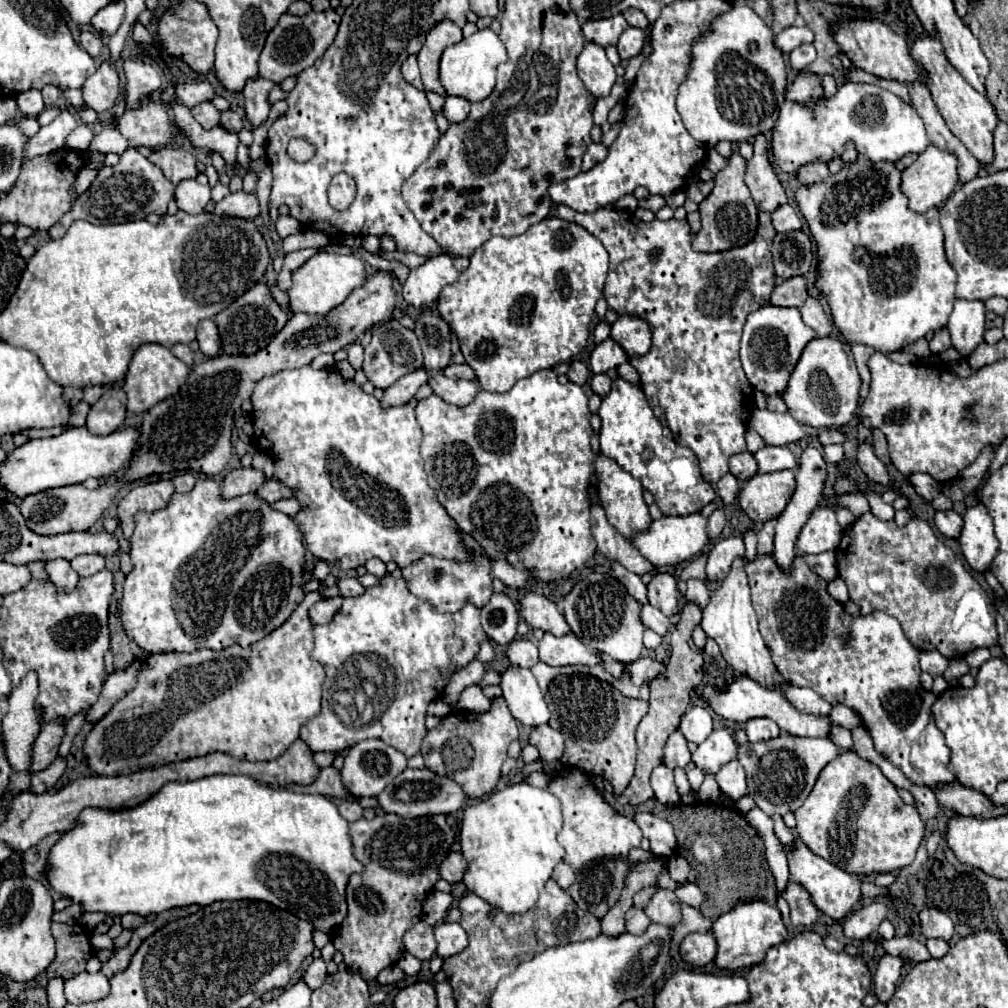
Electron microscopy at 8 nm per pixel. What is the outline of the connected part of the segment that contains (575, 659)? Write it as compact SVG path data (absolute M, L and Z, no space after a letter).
M573 632L565 636L545 634L539 640L539 658L551 666L567 666L567 664L587 664L595 666L601 664L601 656L585 646Z

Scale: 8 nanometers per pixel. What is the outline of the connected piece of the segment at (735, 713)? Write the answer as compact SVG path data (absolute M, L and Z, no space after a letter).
M735 678L729 686L727 692L707 692L707 700L705 700L719 716L723 716L725 720L731 722L747 722L751 718L763 716L763 718L771 718L781 730L793 734L793 736L805 736L805 738L825 738L829 734L829 716L815 716L815 714L803 714L797 708L793 708L785 696L779 690L769 690L759 686L757 682L753 682L751 678Z

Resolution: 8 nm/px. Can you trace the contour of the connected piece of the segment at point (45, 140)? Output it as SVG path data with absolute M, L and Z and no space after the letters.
M63 110L49 126L41 126L41 130L27 142L27 158L35 158L39 154L55 152L63 148L65 138L79 126L75 114Z

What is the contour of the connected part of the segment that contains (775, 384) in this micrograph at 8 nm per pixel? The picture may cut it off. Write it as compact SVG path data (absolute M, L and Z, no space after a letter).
M765 304L763 308L751 312L747 316L741 336L741 364L753 388L765 394L779 394L787 386L787 380L805 344L815 336L817 334L801 320L797 308L781 308L781 306Z

